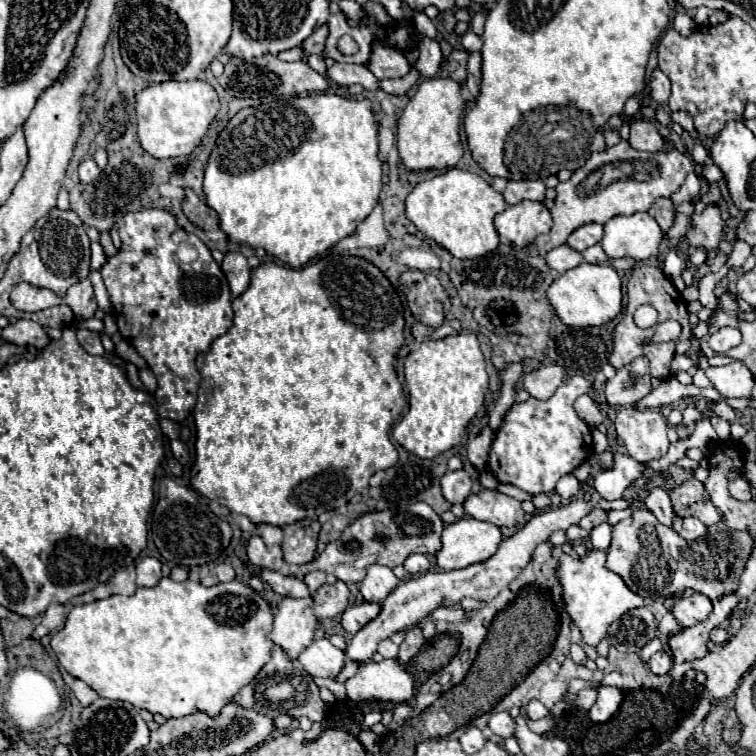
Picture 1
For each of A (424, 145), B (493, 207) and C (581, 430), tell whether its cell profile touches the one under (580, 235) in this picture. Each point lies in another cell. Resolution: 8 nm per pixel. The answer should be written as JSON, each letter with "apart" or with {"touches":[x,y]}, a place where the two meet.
{"A":"apart","B":"apart","C":"apart"}

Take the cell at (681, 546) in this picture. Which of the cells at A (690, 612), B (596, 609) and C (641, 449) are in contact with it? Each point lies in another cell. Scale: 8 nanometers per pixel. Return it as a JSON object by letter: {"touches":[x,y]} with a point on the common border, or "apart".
{"A":{"touches":[705,594]},"B":{"touches":[623,579]},"C":"apart"}

